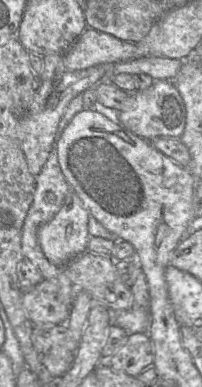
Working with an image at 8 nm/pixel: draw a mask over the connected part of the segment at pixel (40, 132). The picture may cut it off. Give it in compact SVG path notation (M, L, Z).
M100 64L83 70L68 72L65 71L58 78L42 81L35 93L27 113L17 125L17 137L20 141L29 172L36 177L53 147L58 124L70 101L77 95L88 89L96 87L103 81L111 81L111 68L113 64Z

